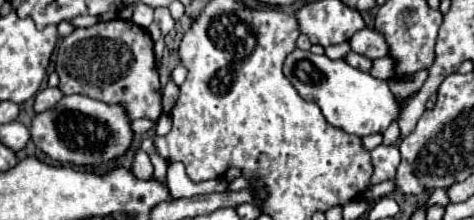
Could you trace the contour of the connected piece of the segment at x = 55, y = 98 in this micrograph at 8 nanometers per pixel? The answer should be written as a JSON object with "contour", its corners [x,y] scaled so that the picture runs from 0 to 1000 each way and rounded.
{"contour":[[[93,400],[76,427],[76,455],[72,455],[72,500],[84,518],[93,500],[105,500],[110,482],[118,482],[127,455],[131,455],[131,418],[122,400]]]}

